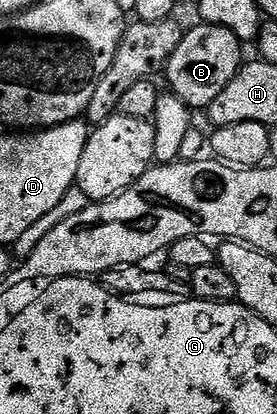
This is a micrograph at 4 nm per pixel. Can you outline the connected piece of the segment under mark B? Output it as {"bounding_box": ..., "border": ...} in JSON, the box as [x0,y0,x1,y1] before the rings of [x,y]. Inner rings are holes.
{"bounding_box":[166,23,242,111],"border":[[[200,23],[197,29],[189,28],[184,34],[182,43],[178,43],[178,51],[170,55],[166,66],[167,88],[176,96],[181,97],[193,111],[204,111],[214,99],[226,88],[226,83],[234,79],[240,69],[242,43],[234,31],[221,25]]]}

